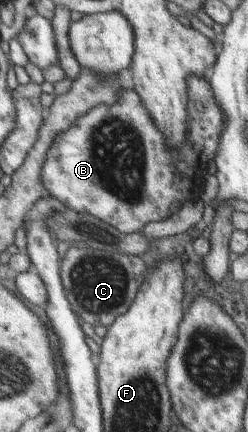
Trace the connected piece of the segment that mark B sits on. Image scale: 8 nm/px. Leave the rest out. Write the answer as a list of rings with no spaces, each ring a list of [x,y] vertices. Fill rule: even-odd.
[[[191,75],[187,81],[187,93],[187,141],[169,149],[165,145],[163,133],[149,119],[143,99],[133,86],[126,84],[117,103],[91,109],[69,131],[57,135],[53,147],[48,151],[43,169],[45,189],[49,189],[49,194],[63,206],[79,213],[89,213],[125,234],[142,231],[147,222],[164,219],[179,212],[184,201],[193,201],[201,195],[199,187],[205,175],[205,165],[213,161],[219,137],[223,133],[223,113],[213,99],[209,82]]]

